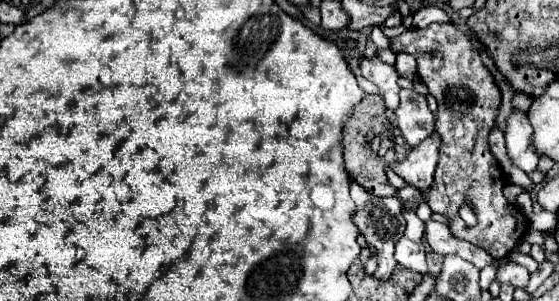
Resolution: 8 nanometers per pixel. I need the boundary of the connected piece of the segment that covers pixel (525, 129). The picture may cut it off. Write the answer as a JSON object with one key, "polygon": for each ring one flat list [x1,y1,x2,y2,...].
{"polygon":[[512,110,508,118,508,128,506,128,506,148,512,162,526,174,534,172,538,166,538,156,534,154,530,136,532,136,532,130,530,130,530,124,526,122,526,114]]}

